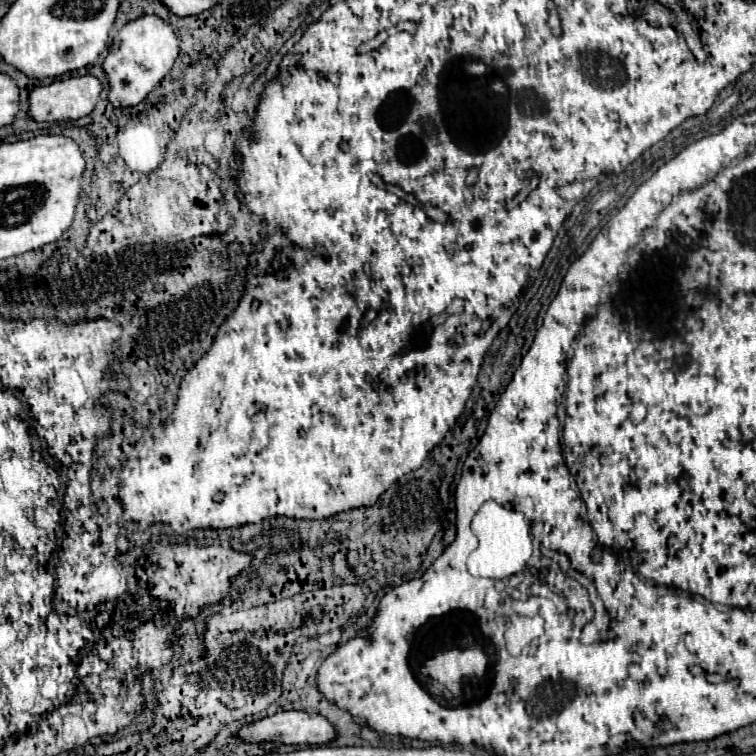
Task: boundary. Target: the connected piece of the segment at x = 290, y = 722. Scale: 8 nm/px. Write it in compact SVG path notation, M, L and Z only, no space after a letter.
M282 711L244 725L236 733L246 743L282 743L282 745L324 745L336 737L334 727L316 713Z

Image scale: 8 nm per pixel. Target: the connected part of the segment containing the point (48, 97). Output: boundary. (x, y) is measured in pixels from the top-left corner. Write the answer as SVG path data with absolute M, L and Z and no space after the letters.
M84 75L84 77L70 77L70 79L62 79L62 81L54 81L50 85L42 85L36 87L30 93L28 99L28 117L32 121L44 123L44 121L72 121L72 119L82 119L86 115L92 113L98 95L102 91L102 85L96 77L92 75Z

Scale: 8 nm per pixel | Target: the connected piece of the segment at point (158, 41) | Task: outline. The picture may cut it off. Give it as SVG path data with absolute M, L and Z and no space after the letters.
M144 15L136 21L124 25L118 35L114 37L108 55L102 63L102 69L108 77L108 101L114 109L128 109L136 107L156 83L164 79L164 75L172 69L180 49L178 35L158 17Z

